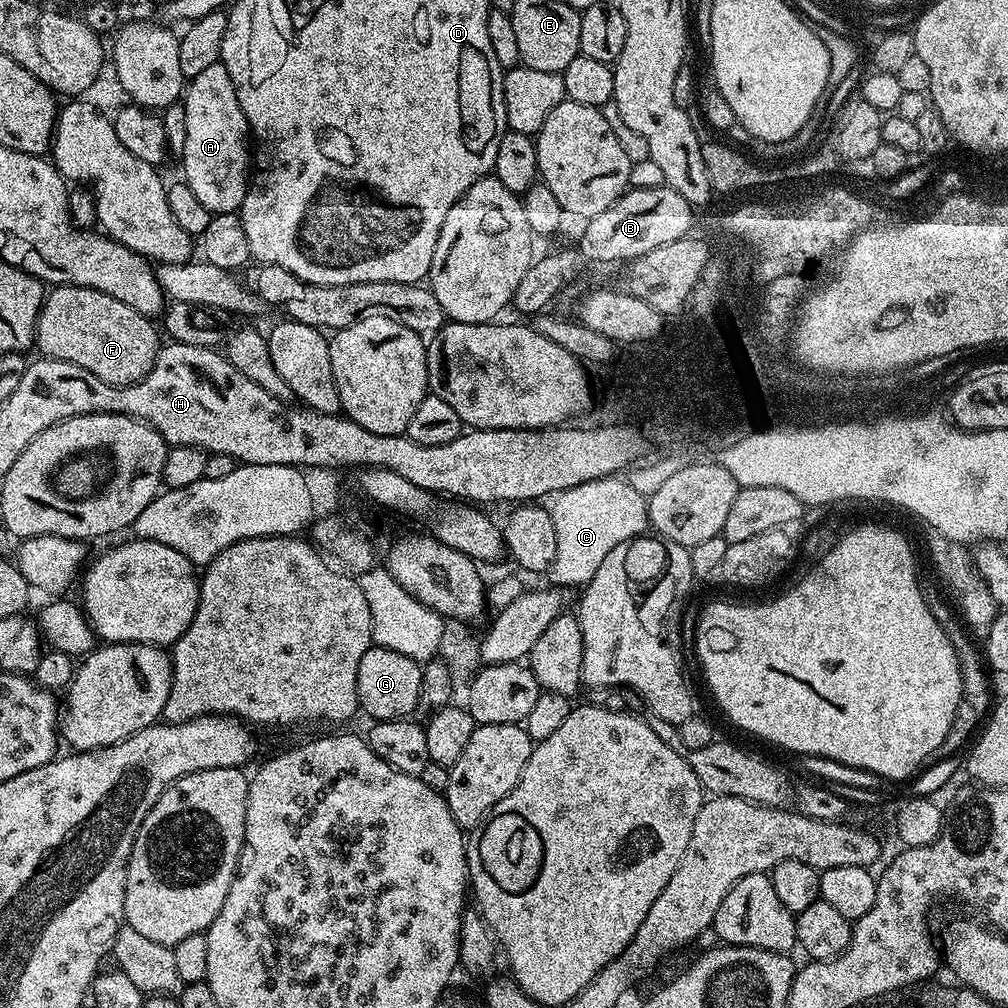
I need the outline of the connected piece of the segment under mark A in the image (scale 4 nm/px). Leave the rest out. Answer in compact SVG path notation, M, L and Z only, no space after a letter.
M224 63L209 66L202 74L191 77L182 93L182 103L186 110L183 183L194 190L194 198L208 212L239 213L250 183L250 133Z

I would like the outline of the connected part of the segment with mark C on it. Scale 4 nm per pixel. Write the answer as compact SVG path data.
M609 478L607 480L595 480L574 486L570 490L559 493L551 501L550 511L554 518L554 538L557 549L554 550L554 562L548 567L546 573L547 583L557 589L576 588L589 584L598 574L598 566L606 559L606 554L614 550L614 546L624 544L628 540L635 540L637 536L643 536L649 531L648 500L628 485L627 479Z

